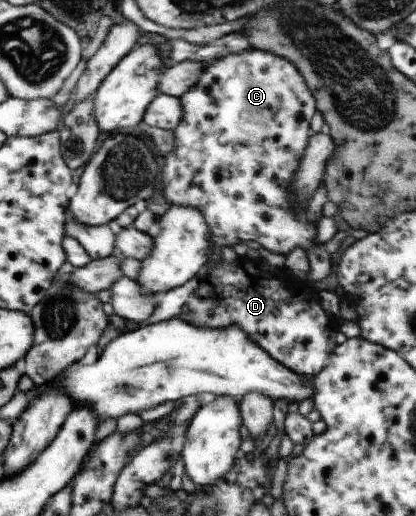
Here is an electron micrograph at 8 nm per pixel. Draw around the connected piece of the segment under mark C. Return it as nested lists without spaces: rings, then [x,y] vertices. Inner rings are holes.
[[[248,49],[241,53],[229,54],[227,57],[216,59],[210,65],[206,65],[202,70],[196,84],[180,98],[182,107],[182,118],[178,126],[172,131],[174,135],[174,146],[170,153],[165,156],[165,166],[161,173],[161,185],[165,191],[165,199],[169,205],[176,205],[177,207],[190,207],[196,209],[206,221],[213,241],[213,252],[208,262],[209,266],[203,266],[202,270],[212,269],[212,266],[221,259],[221,247],[232,247],[234,244],[242,242],[258,242],[263,249],[276,254],[289,255],[295,248],[301,248],[307,253],[310,261],[309,282],[316,286],[316,290],[324,286],[325,279],[330,276],[332,267],[332,255],[327,252],[325,244],[317,244],[317,223],[309,222],[306,218],[307,207],[311,198],[305,203],[294,205],[292,201],[292,194],[288,187],[296,180],[304,151],[307,149],[308,143],[313,135],[310,134],[309,124],[318,111],[316,108],[316,101],[313,94],[309,92],[301,72],[297,70],[295,64],[292,64],[285,58],[276,56],[274,53],[261,51],[258,49]]]

